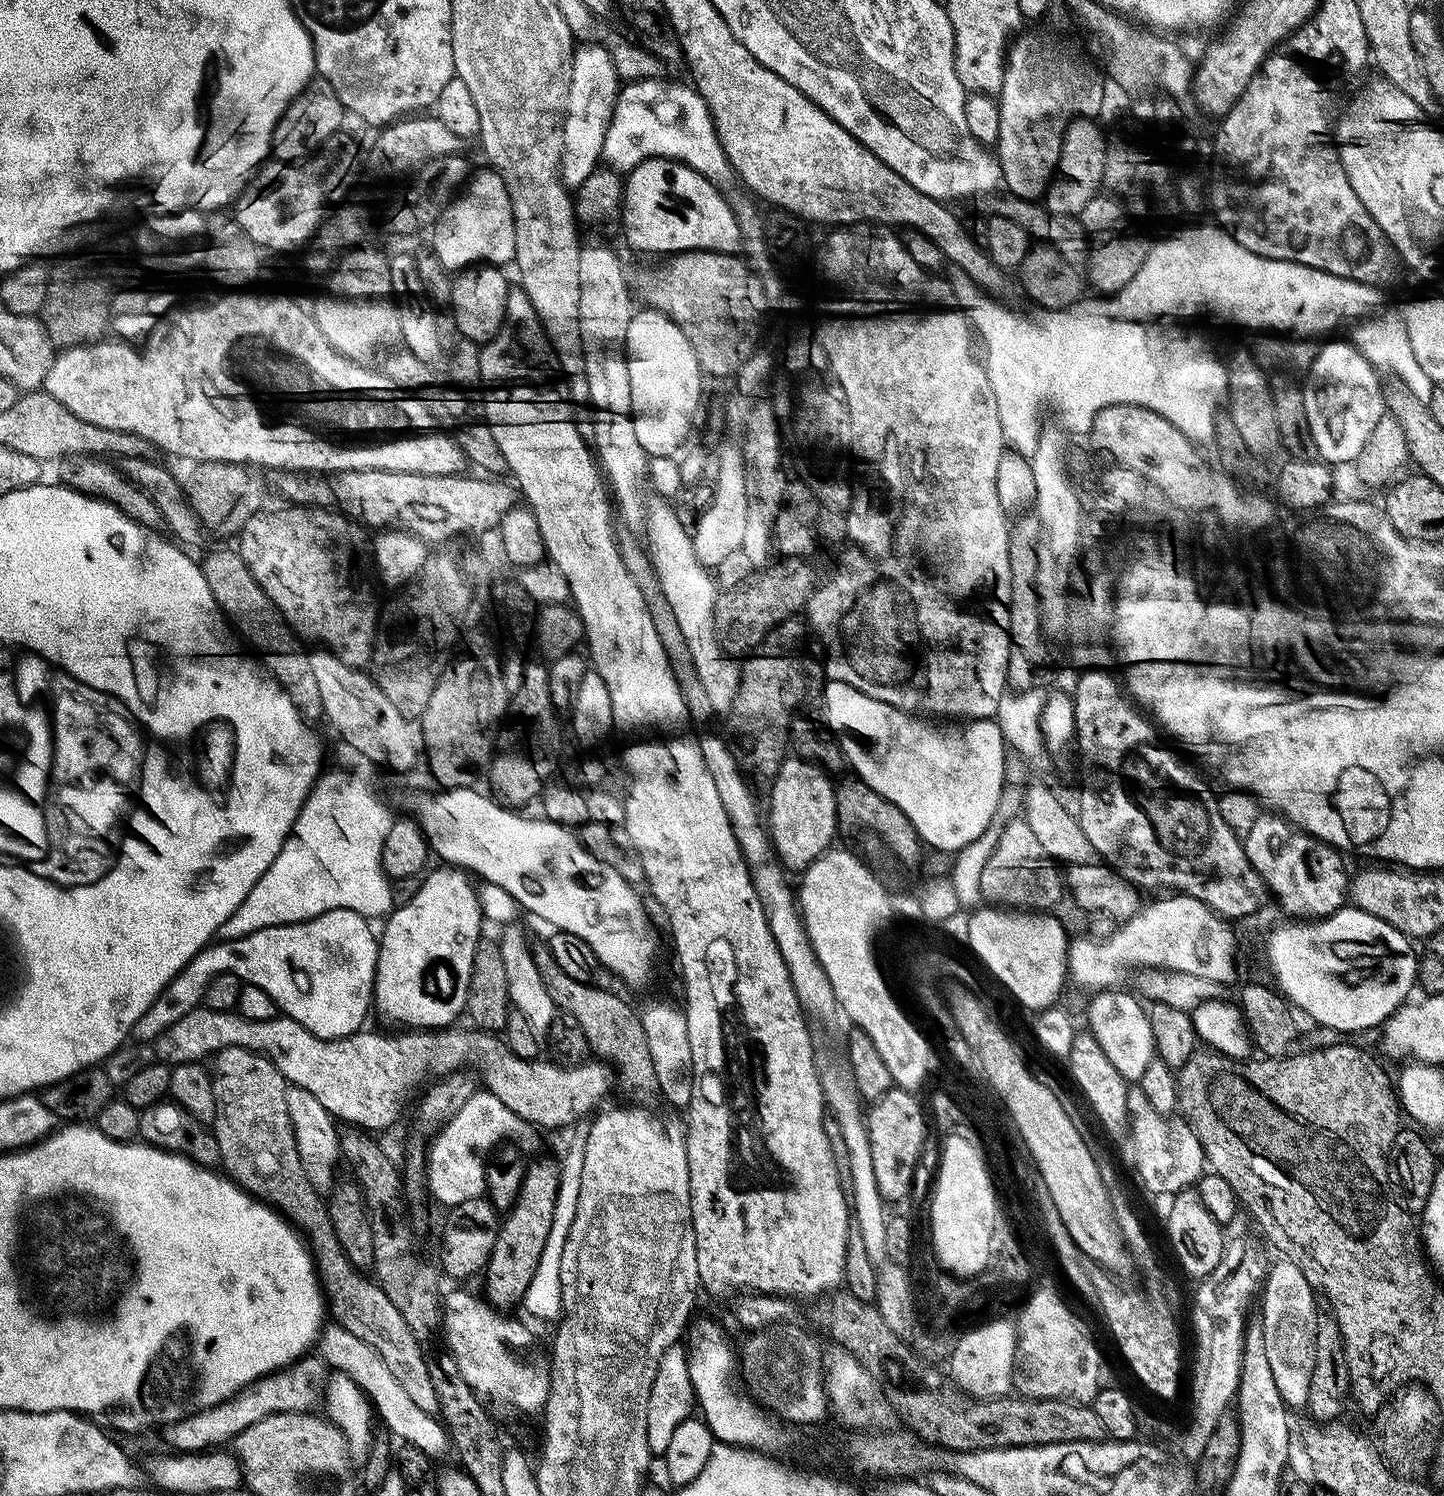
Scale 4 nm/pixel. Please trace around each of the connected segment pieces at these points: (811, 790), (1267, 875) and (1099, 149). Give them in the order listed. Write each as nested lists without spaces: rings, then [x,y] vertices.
[[[786,758],[782,762],[778,775],[771,781],[771,784],[773,783],[772,797],[768,800],[766,829],[770,837],[771,847],[774,849],[779,863],[785,869],[797,868],[797,870],[803,870],[833,847],[832,839],[836,836],[836,824],[838,825],[838,813],[836,810],[837,785],[834,780],[832,784],[831,778],[833,777],[823,767],[817,766],[813,761],[803,758],[792,759]]]
[[[1262,814],[1254,822],[1250,834],[1242,837],[1244,853],[1250,866],[1262,878],[1265,888],[1280,903],[1280,908],[1288,918],[1323,918],[1337,912],[1345,903],[1350,883],[1350,872],[1344,869],[1345,857],[1330,844],[1324,844],[1300,831],[1295,824],[1276,814]]]
[[[1086,116],[1070,120],[1063,134],[1061,154],[1047,189],[1044,193],[1044,205],[1049,212],[1057,216],[1078,216],[1086,202],[1097,195],[1104,177],[1105,146],[1107,137],[1098,128],[1097,121]]]

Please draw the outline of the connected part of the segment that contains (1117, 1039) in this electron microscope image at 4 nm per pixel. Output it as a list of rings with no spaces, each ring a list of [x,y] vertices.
[[[1108,990],[1097,991],[1093,995],[1097,996],[1088,1004],[1087,1031],[1098,1040],[1106,1057],[1128,1082],[1139,1082],[1154,1059],[1156,1051],[1156,1042],[1150,1034],[1150,1022],[1145,1005],[1128,992],[1104,991]]]

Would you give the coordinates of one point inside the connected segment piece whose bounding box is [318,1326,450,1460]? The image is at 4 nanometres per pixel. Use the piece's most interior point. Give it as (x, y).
(342, 1350)

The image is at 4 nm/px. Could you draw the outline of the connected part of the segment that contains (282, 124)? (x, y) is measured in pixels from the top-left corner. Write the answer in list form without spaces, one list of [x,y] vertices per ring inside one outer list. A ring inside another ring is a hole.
[[[319,78],[309,80],[306,87],[286,106],[282,118],[274,126],[271,155],[285,162],[303,162],[313,155],[336,132],[345,127],[346,113],[330,82]]]

